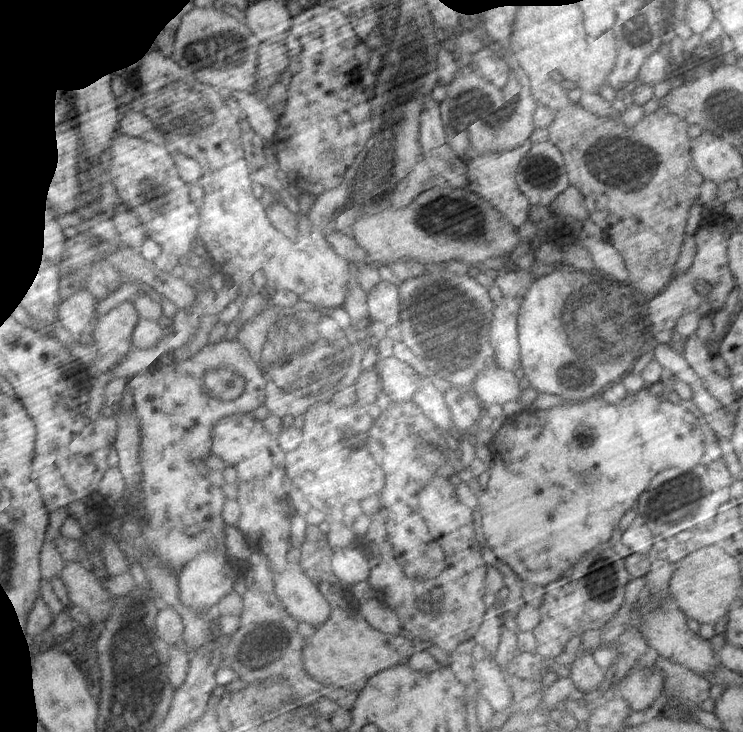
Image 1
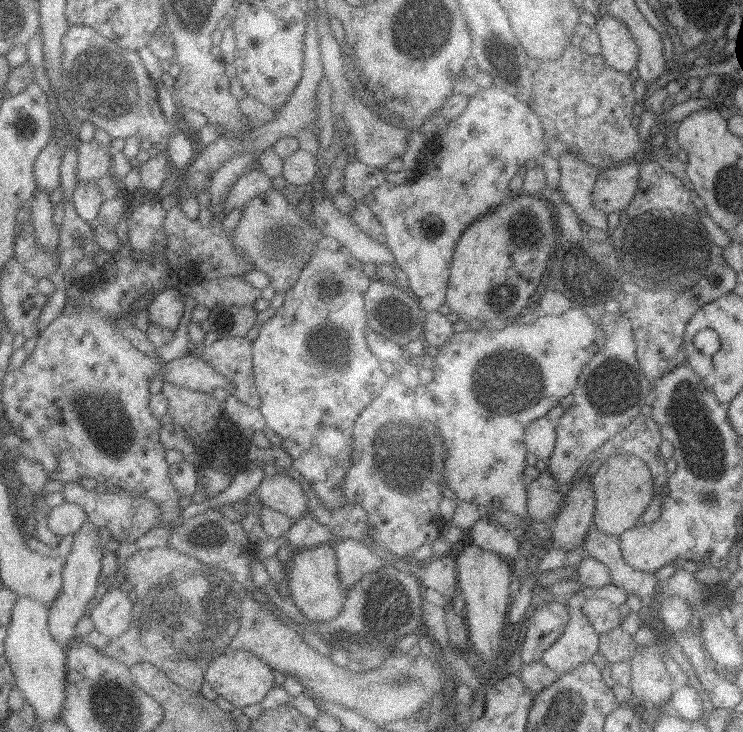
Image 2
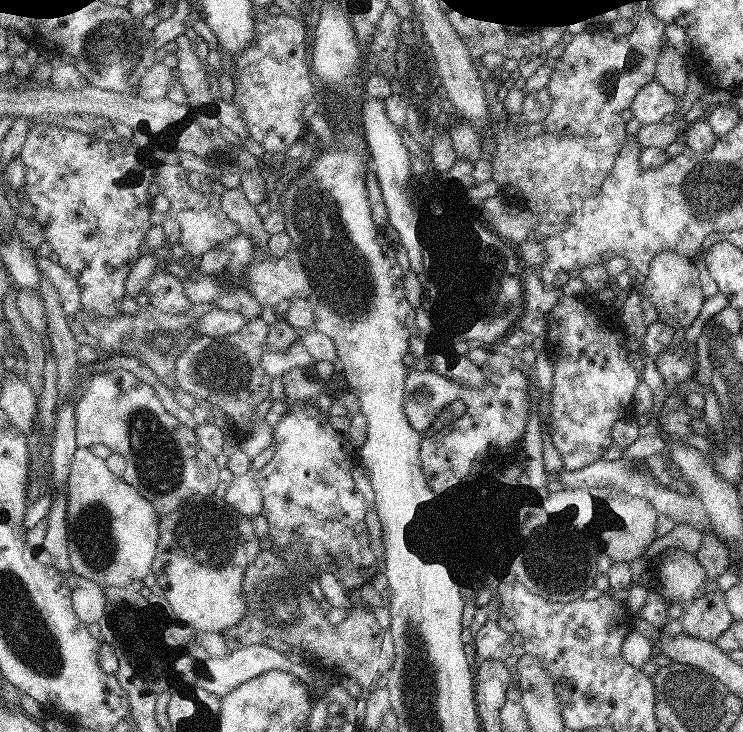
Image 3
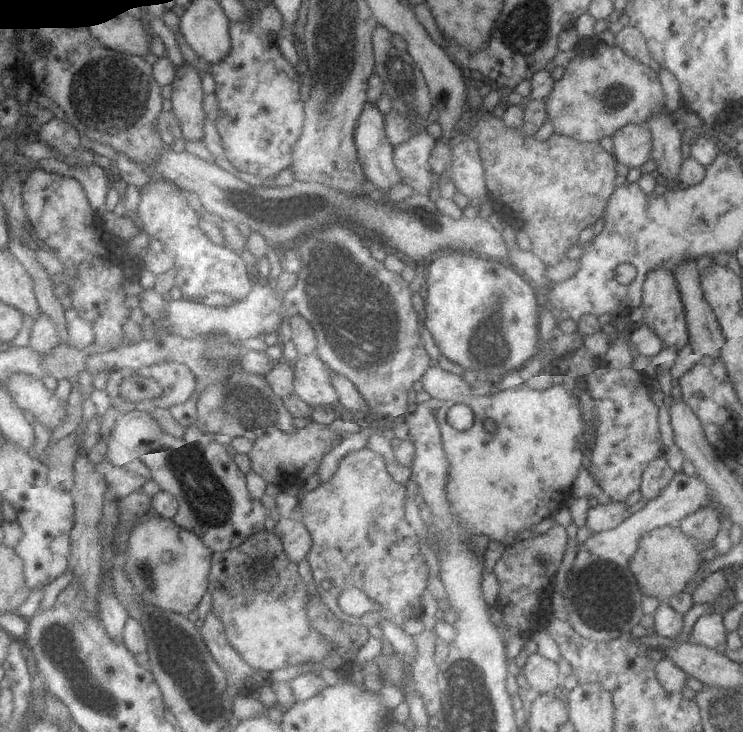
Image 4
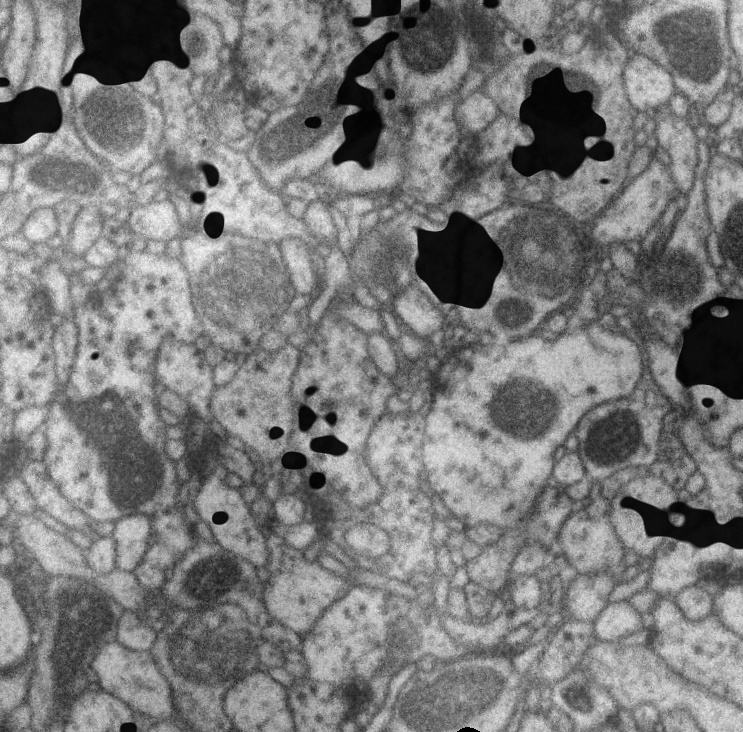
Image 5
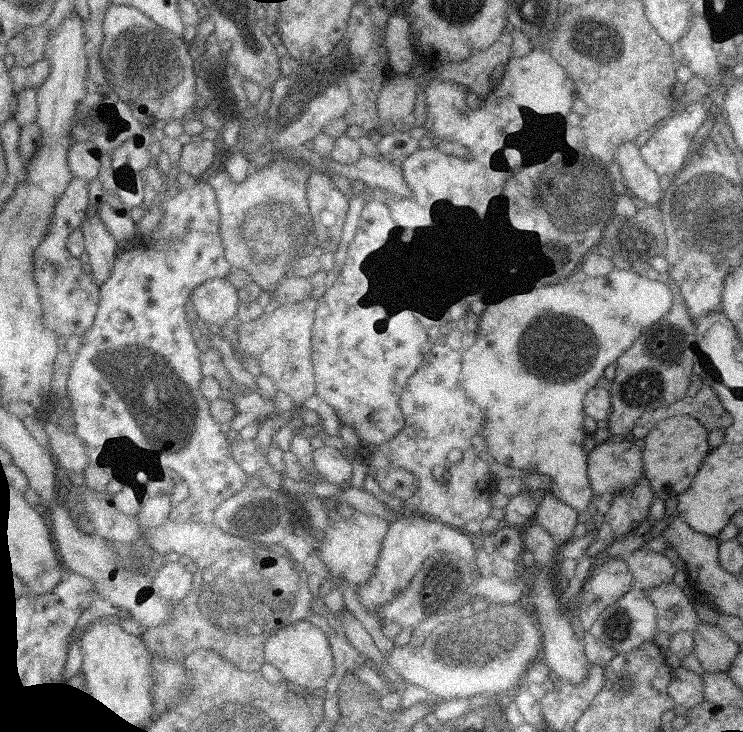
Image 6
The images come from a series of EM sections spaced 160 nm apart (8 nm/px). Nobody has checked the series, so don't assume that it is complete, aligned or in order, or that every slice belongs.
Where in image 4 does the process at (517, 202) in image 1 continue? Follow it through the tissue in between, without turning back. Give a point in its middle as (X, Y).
(412, 158)

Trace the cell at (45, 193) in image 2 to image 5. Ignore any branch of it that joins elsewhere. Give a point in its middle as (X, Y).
(67, 336)

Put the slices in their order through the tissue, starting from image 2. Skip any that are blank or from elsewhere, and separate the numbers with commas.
2, 6, 5, 1, 4, 3

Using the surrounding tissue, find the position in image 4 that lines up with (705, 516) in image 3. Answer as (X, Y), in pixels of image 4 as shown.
(741, 543)

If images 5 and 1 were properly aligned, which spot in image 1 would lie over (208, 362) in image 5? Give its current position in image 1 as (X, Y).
(272, 427)

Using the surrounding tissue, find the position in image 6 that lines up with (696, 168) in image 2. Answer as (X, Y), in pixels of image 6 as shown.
(740, 128)

